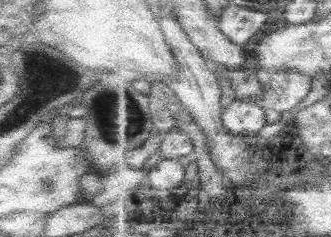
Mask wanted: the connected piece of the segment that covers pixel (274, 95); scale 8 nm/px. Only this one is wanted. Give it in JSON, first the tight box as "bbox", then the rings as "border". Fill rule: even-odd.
{"bbox":[252,69,313,115],"border":[[[257,69],[256,80],[259,80],[265,92],[252,99],[261,107],[274,109],[281,115],[283,112],[292,114],[302,107],[300,104],[313,85],[313,78],[300,73],[275,73],[268,69]]]}

